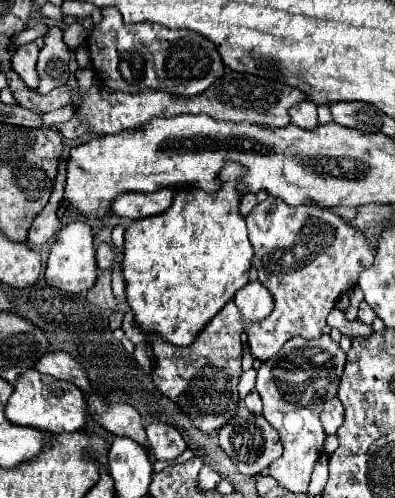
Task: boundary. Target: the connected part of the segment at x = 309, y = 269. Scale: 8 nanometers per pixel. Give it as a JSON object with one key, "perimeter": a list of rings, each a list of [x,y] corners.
{"perimeter":[[[270,196],[252,210],[252,214],[246,218],[246,224],[250,244],[254,246],[252,266],[256,266],[258,270],[258,280],[270,290],[274,298],[274,310],[264,320],[246,324],[244,332],[248,334],[248,348],[252,356],[258,360],[270,360],[294,336],[322,336],[328,312],[336,306],[338,298],[344,292],[356,286],[360,272],[372,264],[376,252],[368,246],[368,240],[362,232],[352,228],[346,220],[342,220],[328,208],[288,206],[284,200]]]}

